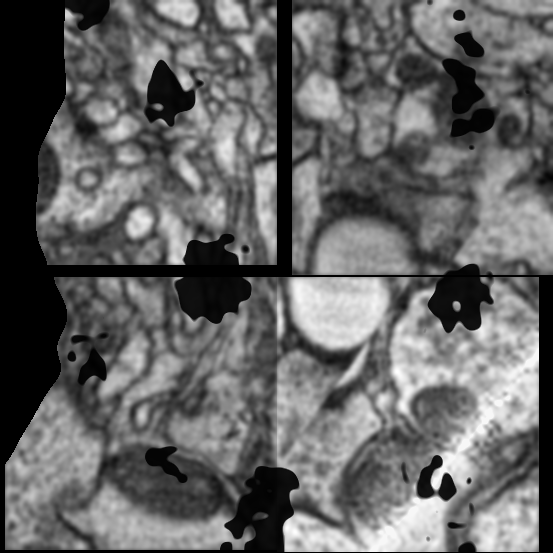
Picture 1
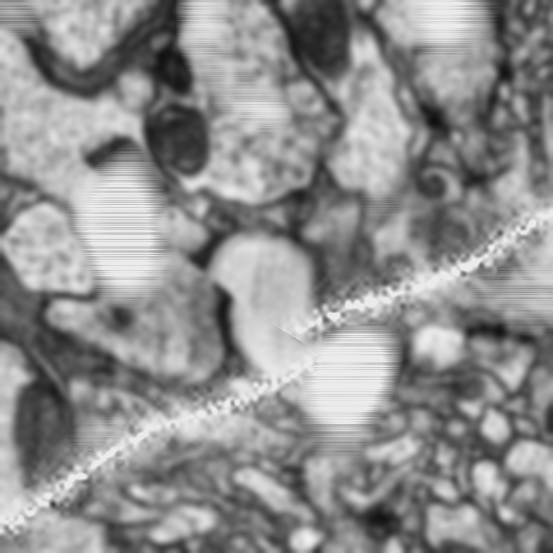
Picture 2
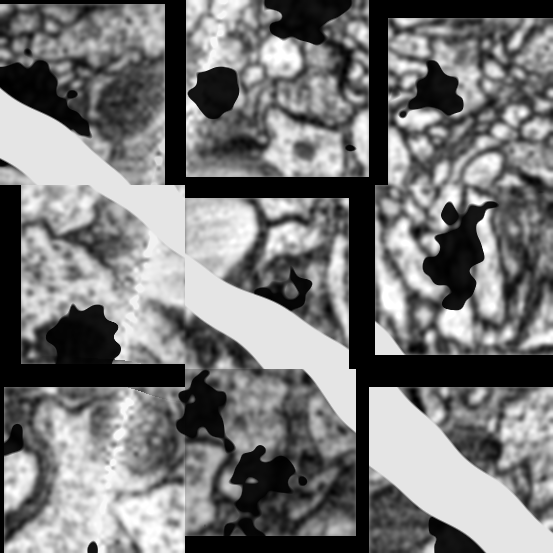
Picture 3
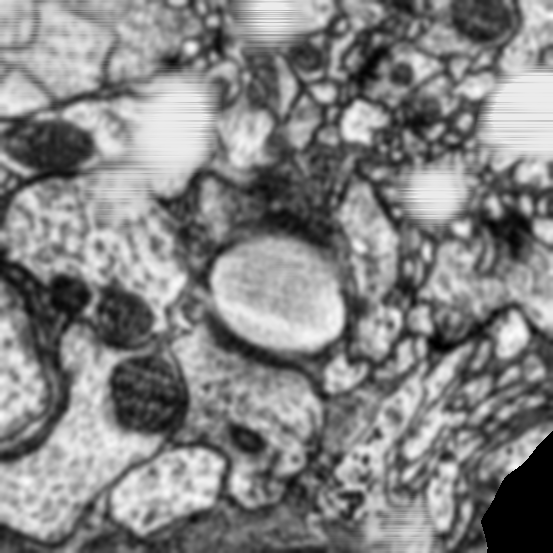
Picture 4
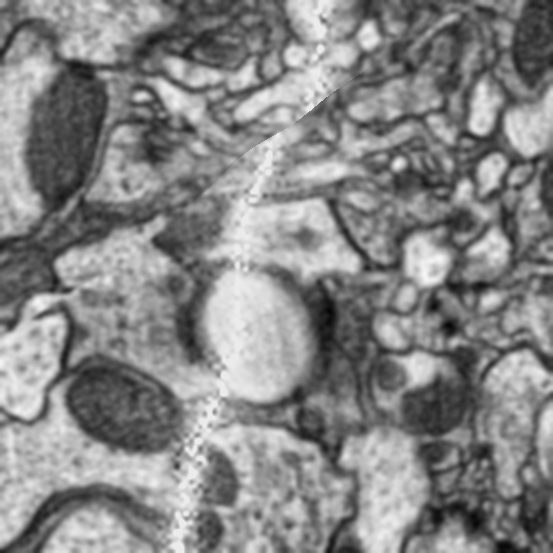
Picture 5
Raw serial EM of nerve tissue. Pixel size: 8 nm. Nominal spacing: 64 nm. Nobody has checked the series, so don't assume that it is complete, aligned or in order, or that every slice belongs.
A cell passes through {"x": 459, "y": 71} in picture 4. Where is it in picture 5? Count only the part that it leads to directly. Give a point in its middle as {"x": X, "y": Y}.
{"x": 509, "y": 198}

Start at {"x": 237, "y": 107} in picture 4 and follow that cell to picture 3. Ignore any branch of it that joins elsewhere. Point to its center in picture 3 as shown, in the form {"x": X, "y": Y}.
{"x": 145, "y": 101}

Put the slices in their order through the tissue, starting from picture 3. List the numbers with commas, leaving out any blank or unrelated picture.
3, 5, 1, 2, 4

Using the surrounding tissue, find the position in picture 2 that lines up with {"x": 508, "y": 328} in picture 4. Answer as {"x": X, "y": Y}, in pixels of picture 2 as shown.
{"x": 312, "y": 529}

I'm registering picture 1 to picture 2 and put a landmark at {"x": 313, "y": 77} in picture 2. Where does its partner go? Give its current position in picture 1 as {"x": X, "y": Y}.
{"x": 527, "y": 295}

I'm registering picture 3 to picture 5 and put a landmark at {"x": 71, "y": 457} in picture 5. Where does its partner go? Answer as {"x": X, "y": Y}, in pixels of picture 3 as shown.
{"x": 83, "y": 490}

